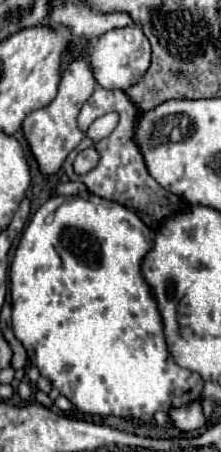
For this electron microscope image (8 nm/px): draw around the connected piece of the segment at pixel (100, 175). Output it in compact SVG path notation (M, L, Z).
M98 87L98 89L92 93L92 97L84 103L84 107L82 107L82 111L80 111L80 115L78 115L78 127L80 127L80 131L88 131L88 127L90 127L98 117L102 117L102 115L106 115L106 113L110 113L110 111L118 111L120 121L118 121L116 129L114 129L106 139L102 139L102 141L96 145L96 149L100 151L100 163L98 163L98 167L92 169L90 173L86 173L86 175L80 175L80 177L72 171L74 157L76 157L82 149L94 145L90 137L84 137L84 139L80 141L80 145L66 157L66 163L64 163L66 175L68 175L72 181L74 181L74 179L76 179L76 181L82 181L82 183L88 187L90 193L94 193L94 195L98 195L98 197L104 197L104 199L110 199L110 201L116 201L116 203L122 203L124 207L136 211L138 215L146 217L146 225L148 225L148 227L156 229L164 217L172 215L174 211L186 209L186 203L184 203L178 195L174 195L174 193L162 189L162 187L150 177L150 173L148 173L148 169L146 169L146 165L144 165L144 159L142 159L142 155L140 155L140 151L138 151L134 139L132 139L132 137L134 137L134 125L136 125L138 109L134 107L134 103L130 103L130 99L126 97L124 91L110 91L110 89Z

